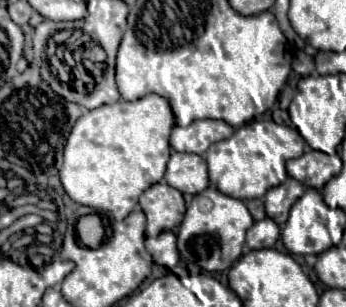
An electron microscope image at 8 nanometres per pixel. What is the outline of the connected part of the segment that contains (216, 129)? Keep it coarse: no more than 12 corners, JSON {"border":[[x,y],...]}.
{"border":[[215,119],[173,127],[171,147],[203,155],[235,129]]}

